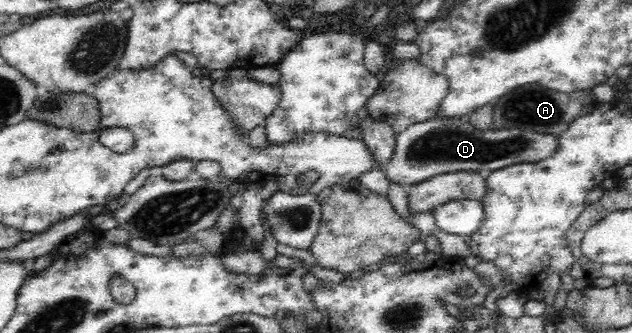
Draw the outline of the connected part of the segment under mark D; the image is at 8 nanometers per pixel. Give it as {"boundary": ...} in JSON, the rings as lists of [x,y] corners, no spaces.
{"boundary":[[[460,115],[458,118],[435,117],[396,135],[394,154],[385,167],[385,174],[390,183],[405,187],[461,171],[478,173],[488,170],[492,174],[514,164],[544,161],[554,154],[556,146],[558,141],[554,134],[538,134],[512,127],[481,130],[470,122],[469,115]]]}

